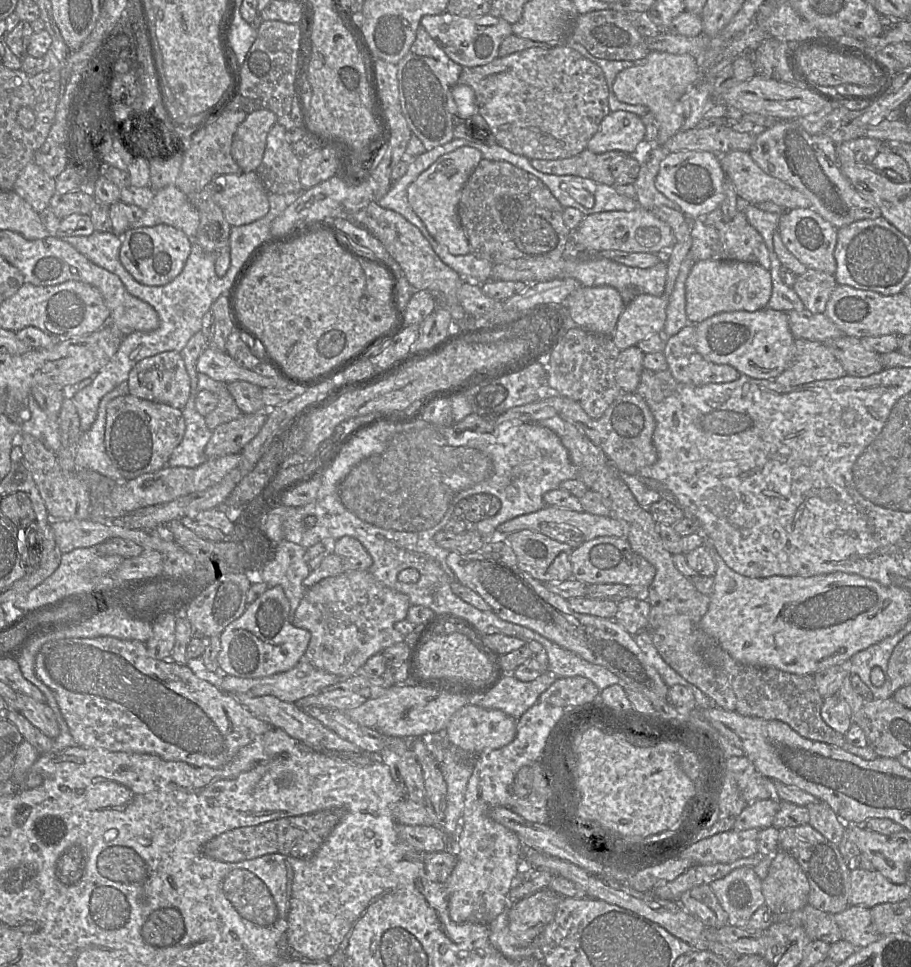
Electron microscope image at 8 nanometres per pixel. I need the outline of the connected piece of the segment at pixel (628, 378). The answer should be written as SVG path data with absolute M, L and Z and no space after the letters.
M637 346L619 352L615 363L615 379L622 393L635 393L640 382L645 353Z

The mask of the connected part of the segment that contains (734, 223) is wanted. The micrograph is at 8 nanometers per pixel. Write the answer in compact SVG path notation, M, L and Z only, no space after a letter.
M739 211L729 222L707 225L700 218L691 221L692 246L688 257L695 263L703 260L739 261L755 263L770 270L771 262L764 240L760 233L749 224L743 211Z

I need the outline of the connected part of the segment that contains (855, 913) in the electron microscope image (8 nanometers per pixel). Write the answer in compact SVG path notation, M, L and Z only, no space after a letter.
M849 906L843 912L833 915L842 933L842 940L857 948L874 943L881 937L873 925L869 908Z

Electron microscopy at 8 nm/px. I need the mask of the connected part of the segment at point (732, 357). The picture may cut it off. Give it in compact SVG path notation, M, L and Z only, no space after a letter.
M768 306L760 310L715 314L695 324L696 348L704 359L733 366L740 374L756 379L775 379L792 361L794 341L788 313Z

